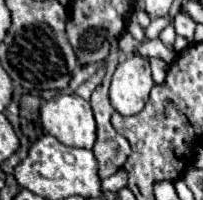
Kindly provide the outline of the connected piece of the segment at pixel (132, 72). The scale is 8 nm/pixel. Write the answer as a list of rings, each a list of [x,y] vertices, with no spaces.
[[[135,54],[133,58],[127,58],[117,64],[109,88],[109,98],[119,114],[131,116],[143,110],[151,88],[153,88],[153,78],[151,78],[149,60]]]

